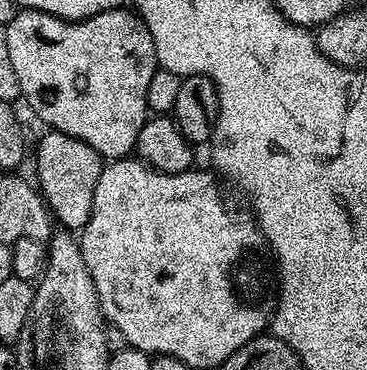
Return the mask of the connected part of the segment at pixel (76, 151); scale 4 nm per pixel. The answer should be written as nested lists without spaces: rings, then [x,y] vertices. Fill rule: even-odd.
[[[50,130],[38,142],[38,151],[33,151],[32,162],[38,169],[37,189],[40,191],[51,215],[63,222],[70,232],[81,231],[88,224],[92,212],[92,200],[96,196],[96,180],[104,165],[101,154],[84,144],[84,140]]]

